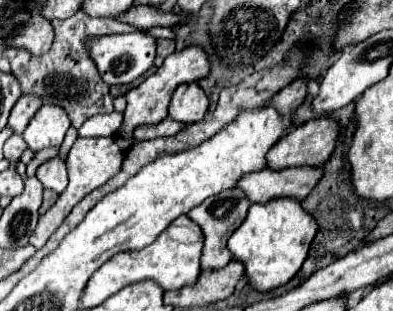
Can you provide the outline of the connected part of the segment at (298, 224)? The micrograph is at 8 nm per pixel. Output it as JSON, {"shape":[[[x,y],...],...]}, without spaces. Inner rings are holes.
{"shape":[[[277,197],[269,203],[253,203],[241,227],[229,237],[229,251],[245,265],[249,285],[257,291],[271,291],[285,285],[303,265],[309,245],[319,231],[315,219],[293,197]]]}

